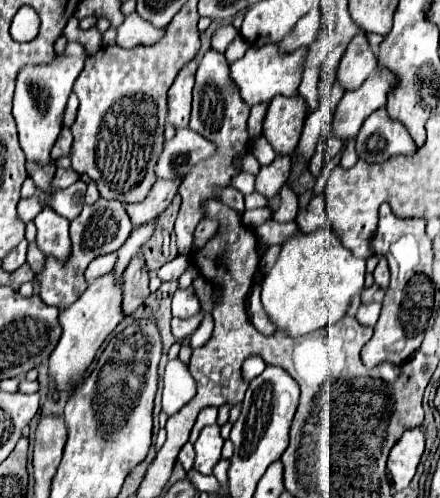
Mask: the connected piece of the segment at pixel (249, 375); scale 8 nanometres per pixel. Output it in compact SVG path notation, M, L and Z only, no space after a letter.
M252 355L252 357L248 357L246 361L244 361L244 365L242 365L242 373L244 373L244 379L246 381L252 381L254 377L258 377L262 371L264 371L264 359L262 357L258 357L258 355Z

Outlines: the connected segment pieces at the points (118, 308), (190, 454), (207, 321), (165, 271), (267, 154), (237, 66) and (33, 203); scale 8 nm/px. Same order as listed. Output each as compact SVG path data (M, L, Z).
M114 271L106 273L104 277L98 277L94 283L88 285L88 289L80 295L80 299L76 303L72 303L68 309L60 311L62 337L50 355L50 377L54 379L56 387L68 389L72 383L76 383L84 377L88 365L94 361L96 351L100 349L100 345L106 341L106 337L114 331L114 327L122 319L124 319L122 279L118 281L114 277Z
M192 443L190 445L184 445L184 449L178 455L178 461L182 463L182 467L184 467L186 473L192 469L192 463L194 463L194 445Z
M206 313L206 315L204 315L204 321L200 323L200 327L198 327L198 329L192 333L192 337L190 337L190 347L192 347L192 349L198 349L198 347L206 345L208 339L212 337L212 329L214 329L212 315Z
M178 255L176 259L166 263L157 271L157 277L163 281L178 280L190 263L188 255Z
M264 136L257 139L252 153L254 153L254 157L258 159L258 163L260 163L260 165L268 165L268 163L272 163L272 161L274 161L274 157L276 157L276 153L274 153L272 145L270 145Z
M266 45L266 47L250 47L242 59L230 65L230 79L236 83L240 97L252 107L256 103L272 101L276 95L292 97L296 95L296 89L300 85L304 61L306 61L308 49L298 49L296 53L286 53L282 55L276 45Z
M38 195L28 197L28 199L22 199L22 201L18 203L18 215L20 215L20 219L22 219L24 223L32 221L40 211L42 211L42 203L40 203Z

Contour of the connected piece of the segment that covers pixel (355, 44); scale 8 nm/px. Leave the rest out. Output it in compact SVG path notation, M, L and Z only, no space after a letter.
M358 33L348 43L348 49L340 61L338 83L348 91L360 87L376 71L376 53L368 45L366 33Z

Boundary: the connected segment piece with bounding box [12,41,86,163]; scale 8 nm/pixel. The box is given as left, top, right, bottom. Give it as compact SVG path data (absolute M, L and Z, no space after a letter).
M68 41L64 53L56 53L52 63L44 65L26 65L20 69L16 77L16 91L14 91L14 105L12 115L18 127L20 147L28 161L32 163L48 163L50 161L50 149L62 129L62 117L64 107L68 101L68 95L72 93L72 85L78 79L80 71L84 69L86 51L80 43Z

